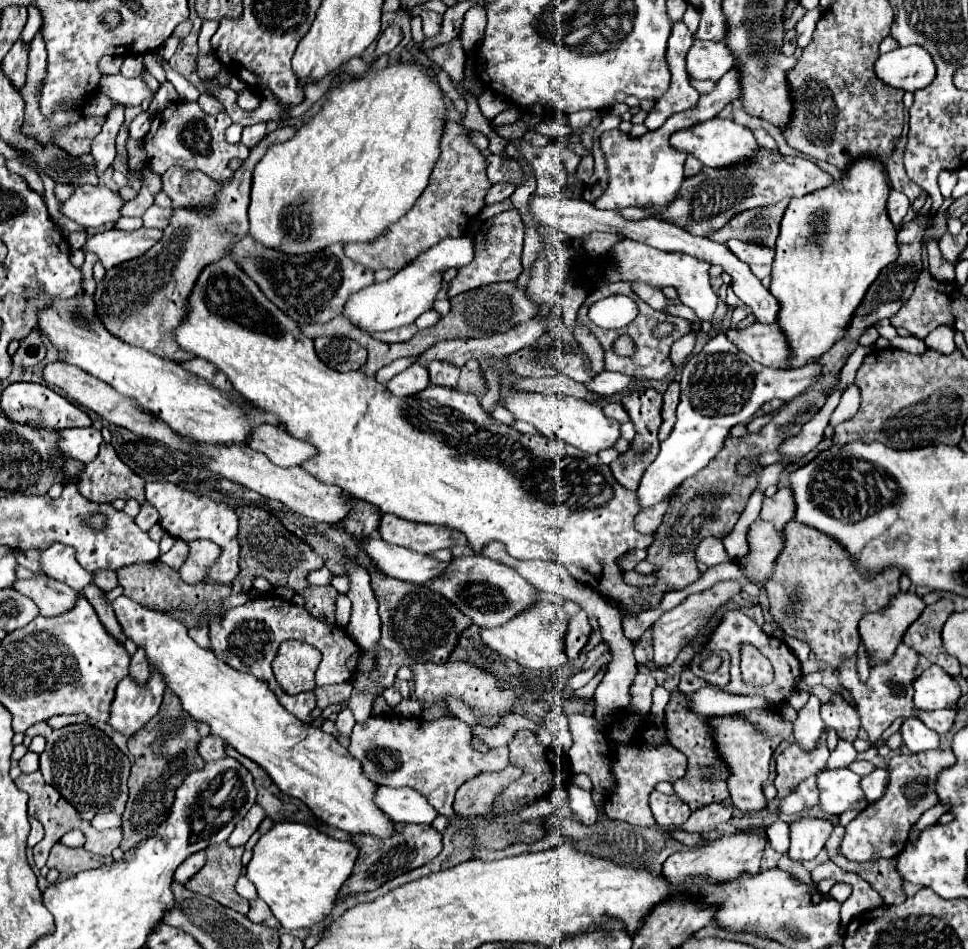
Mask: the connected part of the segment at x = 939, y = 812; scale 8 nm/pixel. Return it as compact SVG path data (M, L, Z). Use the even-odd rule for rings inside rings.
M937 804L937 806L933 806L931 810L927 810L927 814L923 814L921 816L921 820L919 820L919 824L915 824L913 826L913 830L911 830L911 834L915 834L915 832L919 832L919 830L923 830L923 828L927 828L927 826L933 826L945 812L949 812L949 804Z

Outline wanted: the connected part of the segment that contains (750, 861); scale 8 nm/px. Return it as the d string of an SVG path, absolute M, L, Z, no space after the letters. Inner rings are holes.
M751 826L751 830L741 830L737 834L725 834L717 840L707 840L695 850L671 854L663 864L663 874L667 874L667 880L675 886L679 886L689 876L707 876L713 882L729 882L735 880L741 872L757 874L765 844L765 826Z

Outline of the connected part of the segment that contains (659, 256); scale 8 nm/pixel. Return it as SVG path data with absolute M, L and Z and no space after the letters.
M621 240L617 242L611 252L615 254L617 262L615 262L615 270L611 270L609 266L605 266L605 276L609 282L619 282L619 280L625 280L625 282L631 282L631 280L639 280L639 282L649 282L657 288L661 286L673 286L677 292L679 292L679 298L685 306L689 306L691 310L695 310L697 318L701 320L701 330L707 332L711 330L711 318L713 318L713 312L715 312L715 306L717 306L717 296L715 292L711 290L711 284L709 284L709 268L711 264L695 258L695 256L689 256L689 254L679 254L679 252L661 252L661 250L655 250L647 244L639 244L639 242L633 242L633 240Z

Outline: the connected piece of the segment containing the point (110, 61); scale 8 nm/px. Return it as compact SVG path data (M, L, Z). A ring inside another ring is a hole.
M103 56L99 60L99 70L101 74L119 74L123 58L121 56Z

